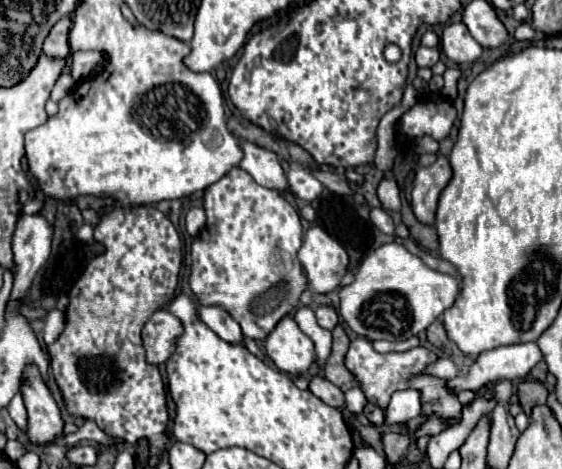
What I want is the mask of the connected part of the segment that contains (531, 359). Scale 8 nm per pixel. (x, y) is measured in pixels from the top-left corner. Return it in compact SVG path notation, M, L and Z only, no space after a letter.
M517 343L485 351L473 361L467 375L457 375L447 380L446 385L459 393L464 390L478 390L489 381L501 379L523 379L543 359L537 343Z

